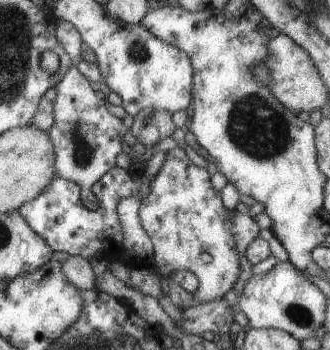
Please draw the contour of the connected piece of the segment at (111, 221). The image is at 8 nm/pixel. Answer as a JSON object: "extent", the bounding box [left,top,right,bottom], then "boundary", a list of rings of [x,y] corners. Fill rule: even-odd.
{"extent":[17,165,150,260],"boundary":[[[115,165],[111,167],[99,180],[91,185],[91,192],[97,198],[97,208],[86,208],[79,198],[79,186],[68,180],[53,177],[49,184],[33,200],[23,203],[17,211],[28,221],[33,229],[46,243],[52,252],[65,252],[90,260],[96,253],[103,254],[113,249],[113,256],[119,258],[123,253],[122,230],[117,214],[116,202],[123,197],[137,195],[140,200],[150,191],[150,180],[142,173],[134,179],[129,172]]]}

